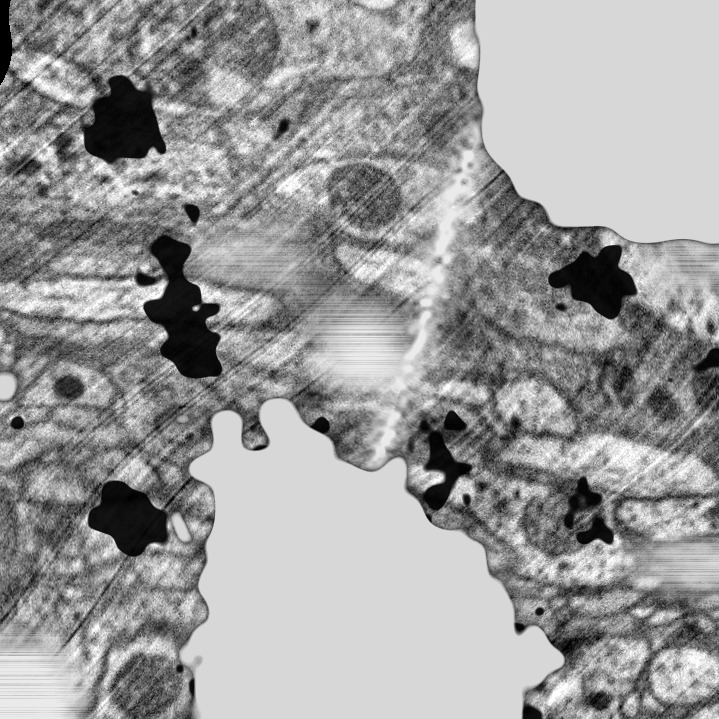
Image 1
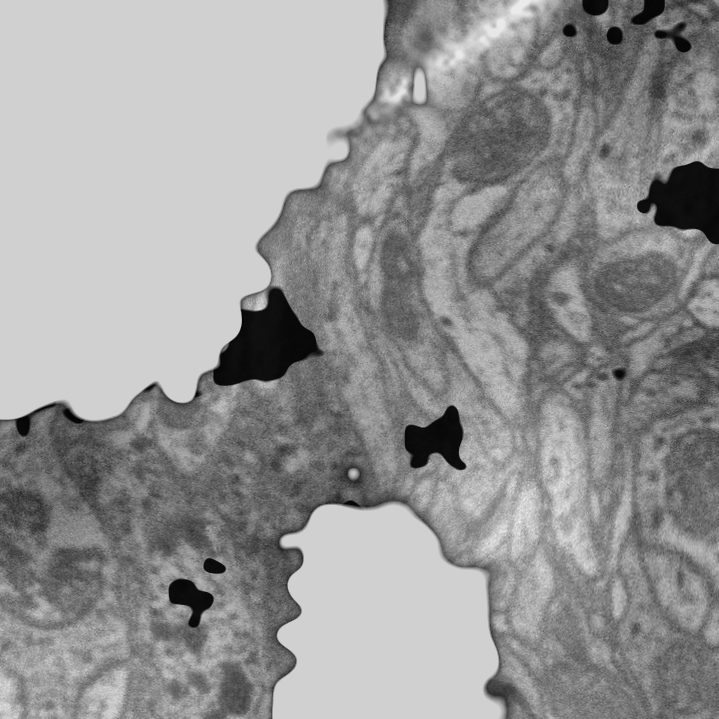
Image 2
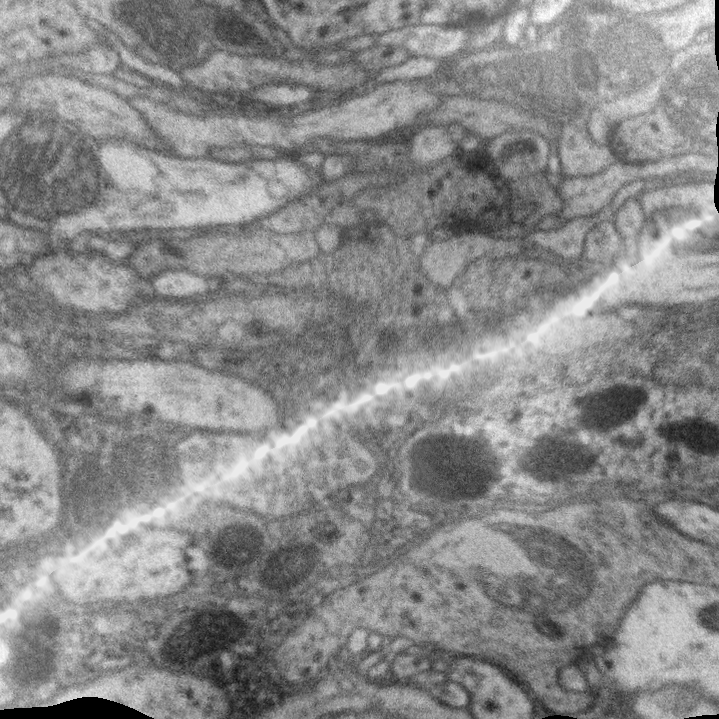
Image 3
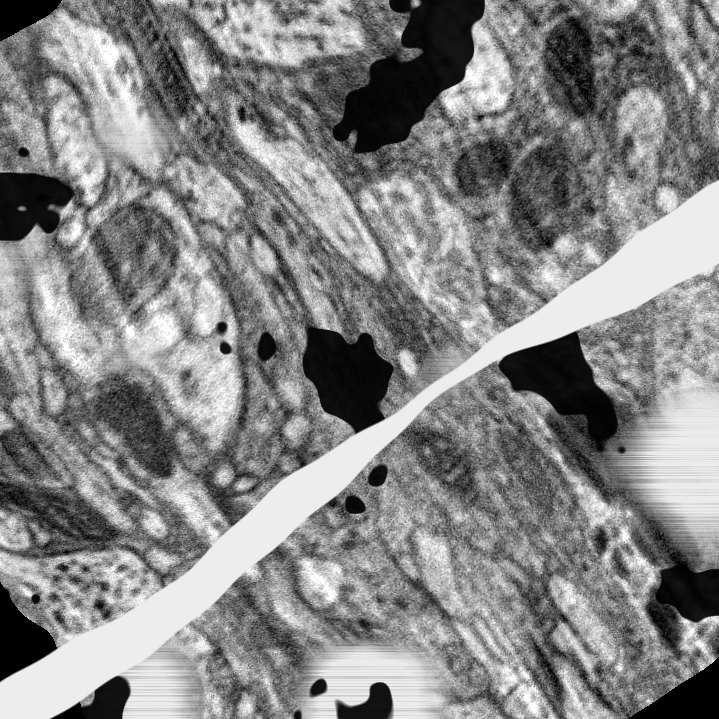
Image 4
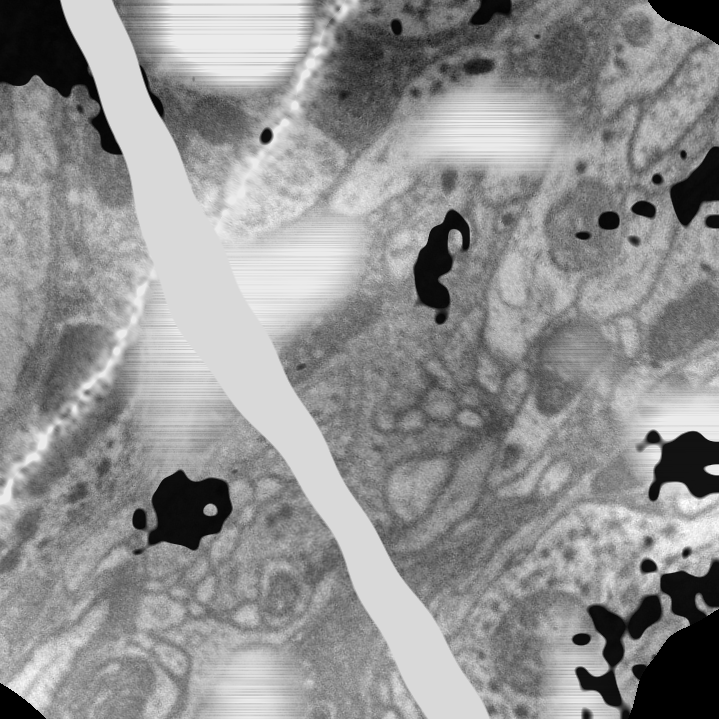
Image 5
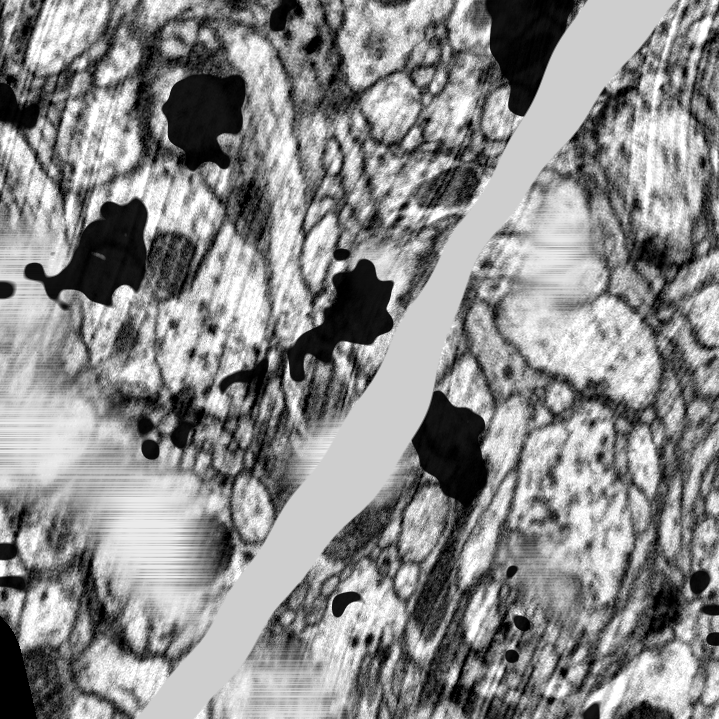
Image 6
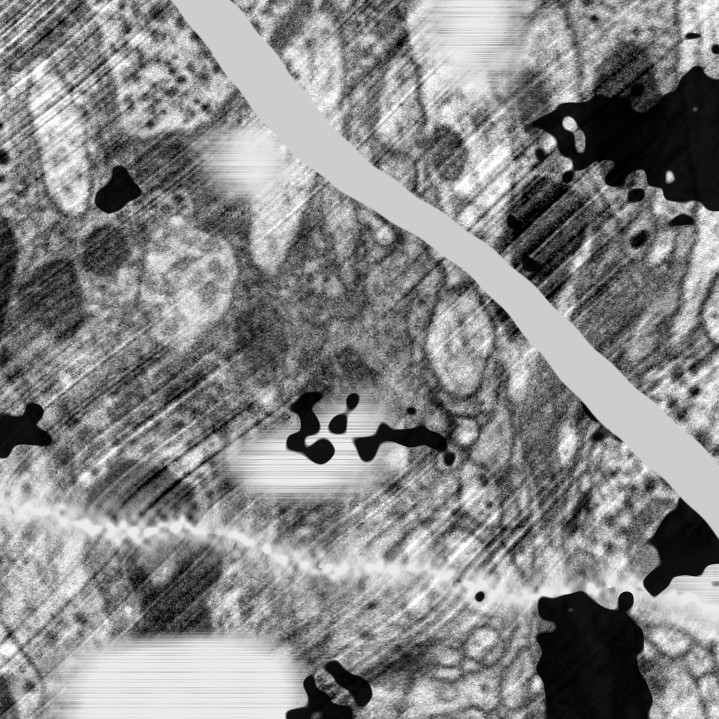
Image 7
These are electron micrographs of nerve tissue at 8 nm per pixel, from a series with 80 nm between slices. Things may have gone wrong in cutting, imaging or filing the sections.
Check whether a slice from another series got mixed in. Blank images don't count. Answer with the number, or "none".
6

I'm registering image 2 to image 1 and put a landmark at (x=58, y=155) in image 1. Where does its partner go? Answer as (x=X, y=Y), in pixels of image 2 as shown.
(x=192, y=689)

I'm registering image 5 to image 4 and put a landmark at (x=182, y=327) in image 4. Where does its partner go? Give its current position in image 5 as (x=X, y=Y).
(x=528, y=292)

